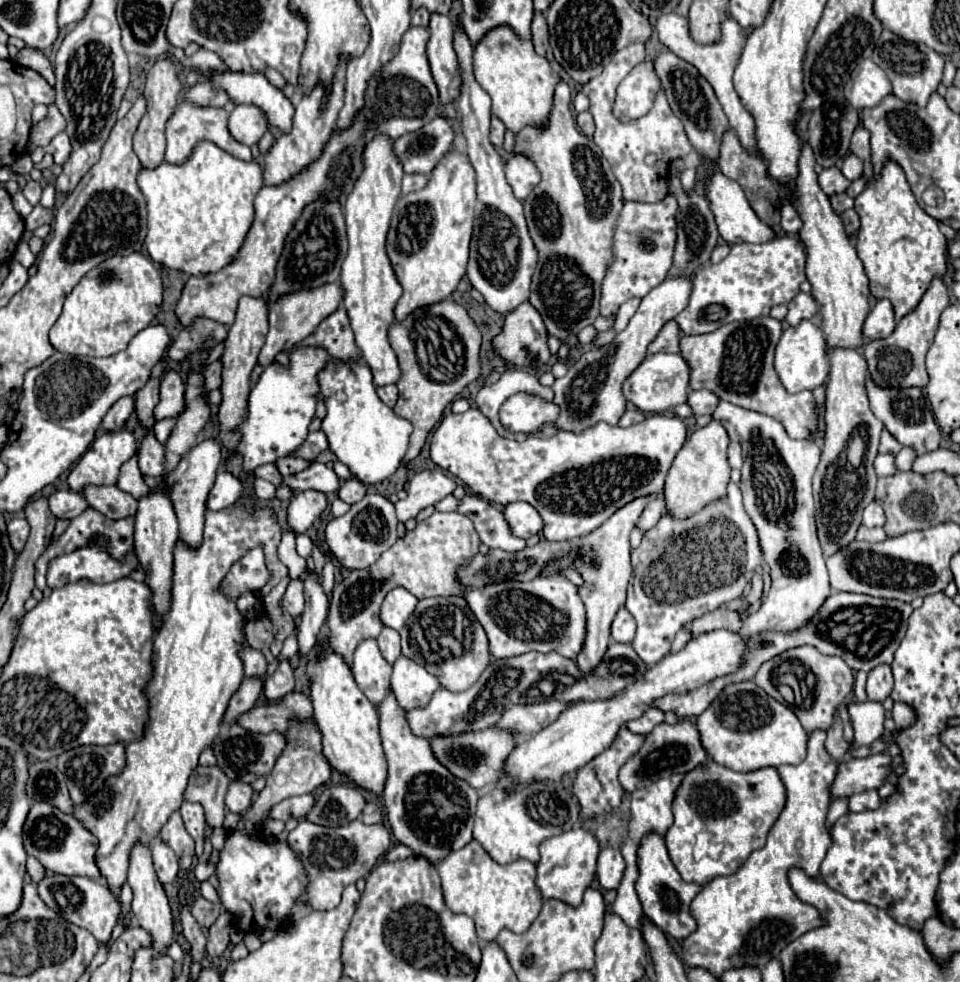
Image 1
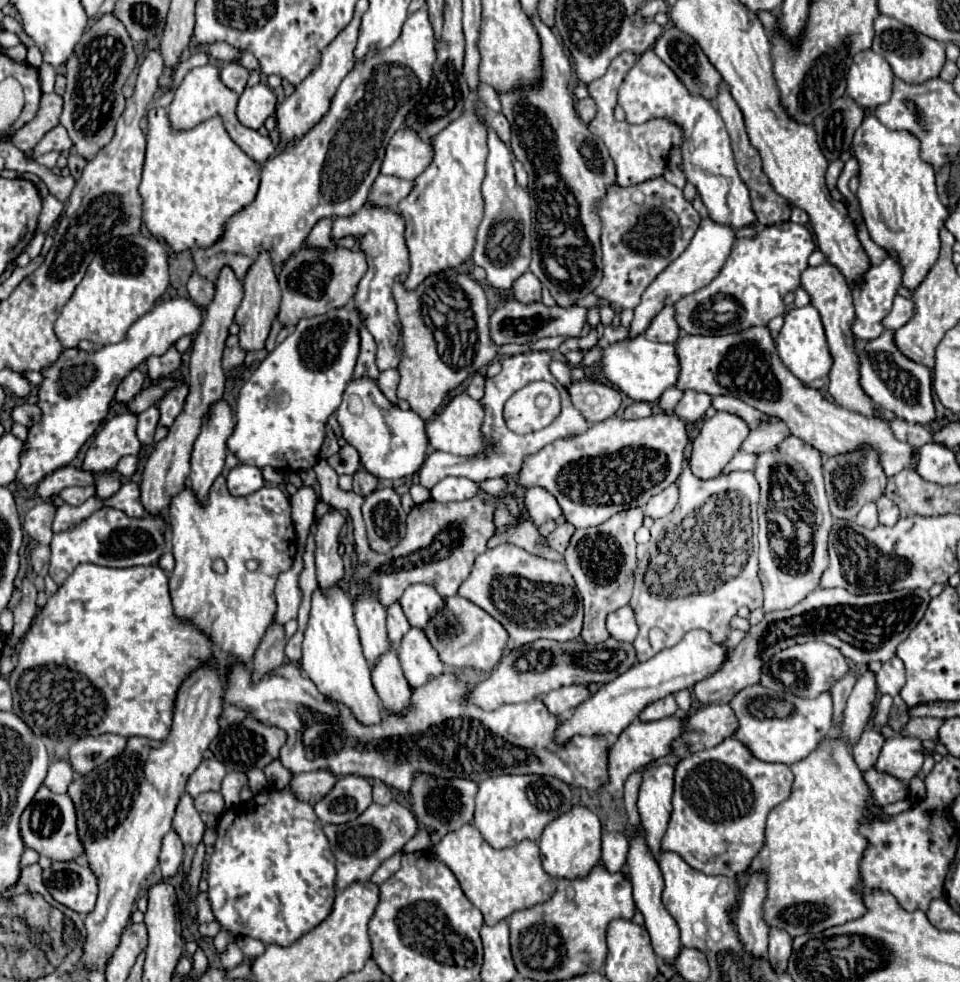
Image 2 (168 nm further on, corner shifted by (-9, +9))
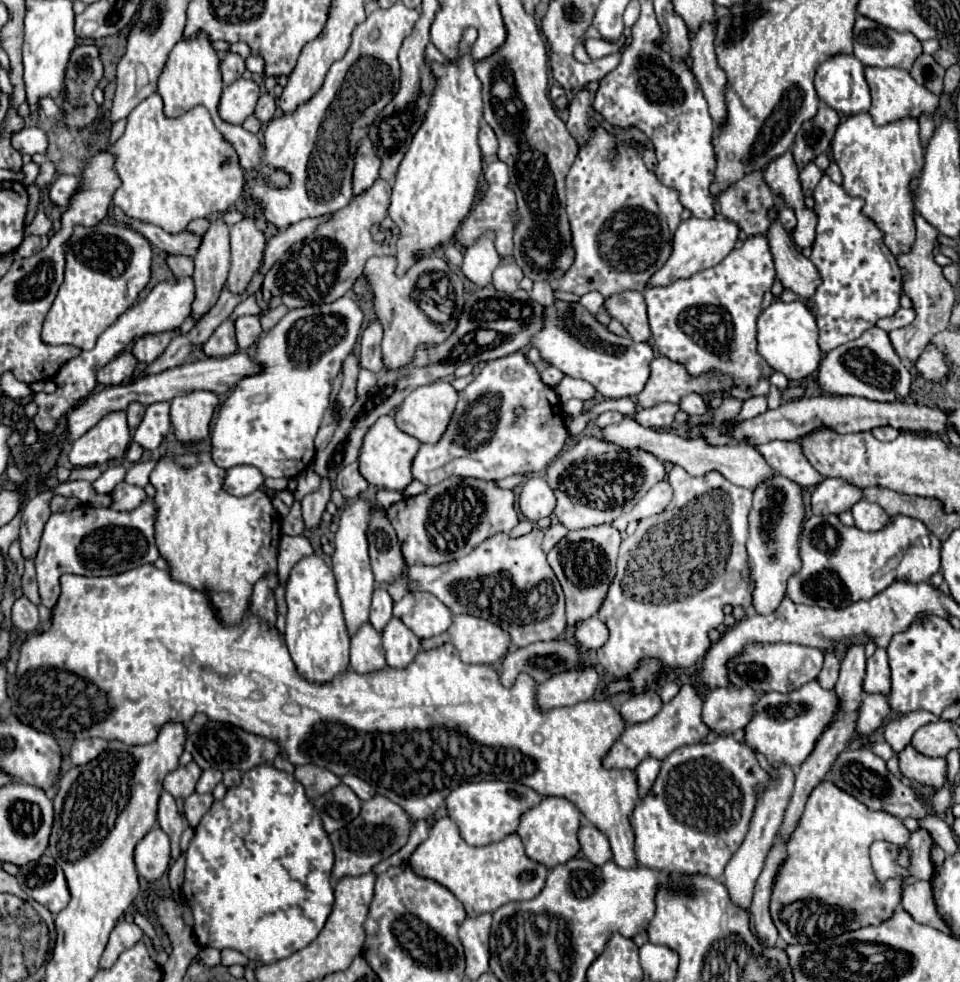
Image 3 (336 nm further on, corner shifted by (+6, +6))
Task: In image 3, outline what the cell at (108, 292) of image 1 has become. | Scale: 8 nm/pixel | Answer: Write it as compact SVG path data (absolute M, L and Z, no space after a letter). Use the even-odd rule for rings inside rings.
M104 221L96 227L76 227L72 239L66 243L66 277L60 285L60 291L46 315L42 327L42 341L48 345L74 345L78 349L92 349L96 347L98 337L126 311L134 305L140 291L150 281L150 241L140 235L138 231Z

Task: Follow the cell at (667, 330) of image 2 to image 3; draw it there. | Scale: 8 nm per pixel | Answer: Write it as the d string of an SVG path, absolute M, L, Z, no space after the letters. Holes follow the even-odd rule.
M624 291L620 295L612 295L612 299L604 301L604 309L626 327L636 343L648 341L652 337L644 295L640 291Z

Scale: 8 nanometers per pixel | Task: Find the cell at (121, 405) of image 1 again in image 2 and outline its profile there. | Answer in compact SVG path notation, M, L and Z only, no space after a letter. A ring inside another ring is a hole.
M139 368L131 370L131 372L121 380L121 384L119 384L119 388L117 388L117 394L115 394L117 402L119 402L119 404L129 402L129 400L143 388L143 382L145 382L145 372L139 370Z

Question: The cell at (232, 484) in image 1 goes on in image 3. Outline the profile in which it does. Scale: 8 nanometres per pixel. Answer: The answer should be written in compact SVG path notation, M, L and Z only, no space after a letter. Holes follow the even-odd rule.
M238 465L226 471L224 477L224 491L228 491L230 495L236 497L244 497L250 495L252 491L256 491L258 487L262 487L264 483L264 475L260 471L256 471L256 467L248 467L248 465Z

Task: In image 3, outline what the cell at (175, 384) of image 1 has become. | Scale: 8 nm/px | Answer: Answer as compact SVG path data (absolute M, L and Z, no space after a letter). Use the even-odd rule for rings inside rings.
M152 403L146 407L146 415L138 429L134 431L134 441L140 443L144 449L156 449L164 435L170 429L170 403Z

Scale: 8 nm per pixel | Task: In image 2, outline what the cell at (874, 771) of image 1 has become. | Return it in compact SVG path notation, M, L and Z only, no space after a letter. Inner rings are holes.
M893 736L893 738L887 738L875 768L903 782L909 782L919 774L925 754L933 756L933 752L929 752L919 738Z

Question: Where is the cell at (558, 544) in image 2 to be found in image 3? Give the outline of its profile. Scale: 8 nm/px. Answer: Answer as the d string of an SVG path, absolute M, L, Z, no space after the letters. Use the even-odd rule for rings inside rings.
M556 523L556 525L550 525L548 529L546 529L546 533L544 533L544 541L542 541L542 551L544 553L548 553L564 535L568 533L568 529L564 527L564 525L560 525L560 523Z

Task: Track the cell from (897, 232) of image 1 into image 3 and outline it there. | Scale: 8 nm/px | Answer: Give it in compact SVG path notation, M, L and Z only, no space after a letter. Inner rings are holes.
M868 113L850 115L838 125L832 139L832 155L842 171L842 187L848 195L864 199L862 213L884 233L884 243L894 257L908 253L916 239L912 181L924 167L924 149L918 139L918 121L902 119L876 127Z

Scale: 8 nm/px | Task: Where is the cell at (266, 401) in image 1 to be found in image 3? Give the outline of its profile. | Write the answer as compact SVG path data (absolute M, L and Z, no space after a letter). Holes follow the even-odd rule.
M350 295L328 305L288 311L278 325L258 341L254 363L260 367L260 373L240 379L218 411L216 425L212 429L212 461L222 469L252 465L260 469L264 477L296 477L308 469L314 459L314 437L330 403L332 381L342 369L346 355L354 349L362 321L364 313L358 301Z

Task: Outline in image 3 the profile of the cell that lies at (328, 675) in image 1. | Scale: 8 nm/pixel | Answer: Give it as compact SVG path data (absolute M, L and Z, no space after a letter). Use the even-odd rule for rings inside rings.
M310 555L296 563L286 583L286 603L284 641L300 677L320 685L346 673L350 665L350 637L346 633L332 569L326 567L322 557Z

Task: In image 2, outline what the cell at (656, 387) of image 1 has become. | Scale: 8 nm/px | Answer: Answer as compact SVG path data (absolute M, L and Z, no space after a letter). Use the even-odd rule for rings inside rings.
M645 336L623 338L615 344L601 348L599 366L601 366L603 376L615 388L619 388L631 400L639 400L639 402L657 402L659 396L667 388L675 386L677 376L679 376L679 360L677 360L677 354L675 354L675 346L651 342Z

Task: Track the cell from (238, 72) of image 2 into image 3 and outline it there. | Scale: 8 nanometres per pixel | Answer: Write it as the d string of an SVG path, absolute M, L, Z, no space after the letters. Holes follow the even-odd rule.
M228 53L228 55L224 57L224 61L220 63L220 71L222 71L222 81L224 81L224 85L230 85L230 83L234 83L238 77L242 77L242 73L246 71L244 59L242 59L240 55Z

